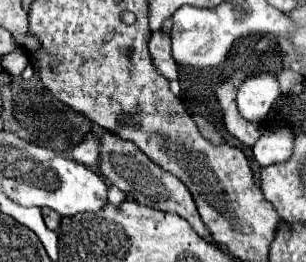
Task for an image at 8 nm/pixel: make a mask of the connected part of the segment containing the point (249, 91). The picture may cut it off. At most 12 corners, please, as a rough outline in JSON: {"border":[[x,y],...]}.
{"border":[[264,72],[242,82],[236,106],[258,124],[280,96],[278,80]]}

